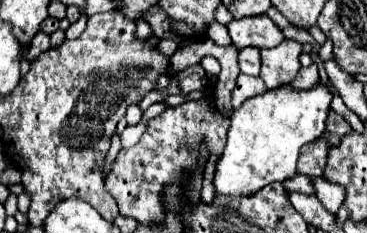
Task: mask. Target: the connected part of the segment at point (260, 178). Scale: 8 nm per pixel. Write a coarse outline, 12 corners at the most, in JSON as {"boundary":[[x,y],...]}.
{"boundary":[[288,83],[230,115],[216,193],[294,177],[332,89]]}

